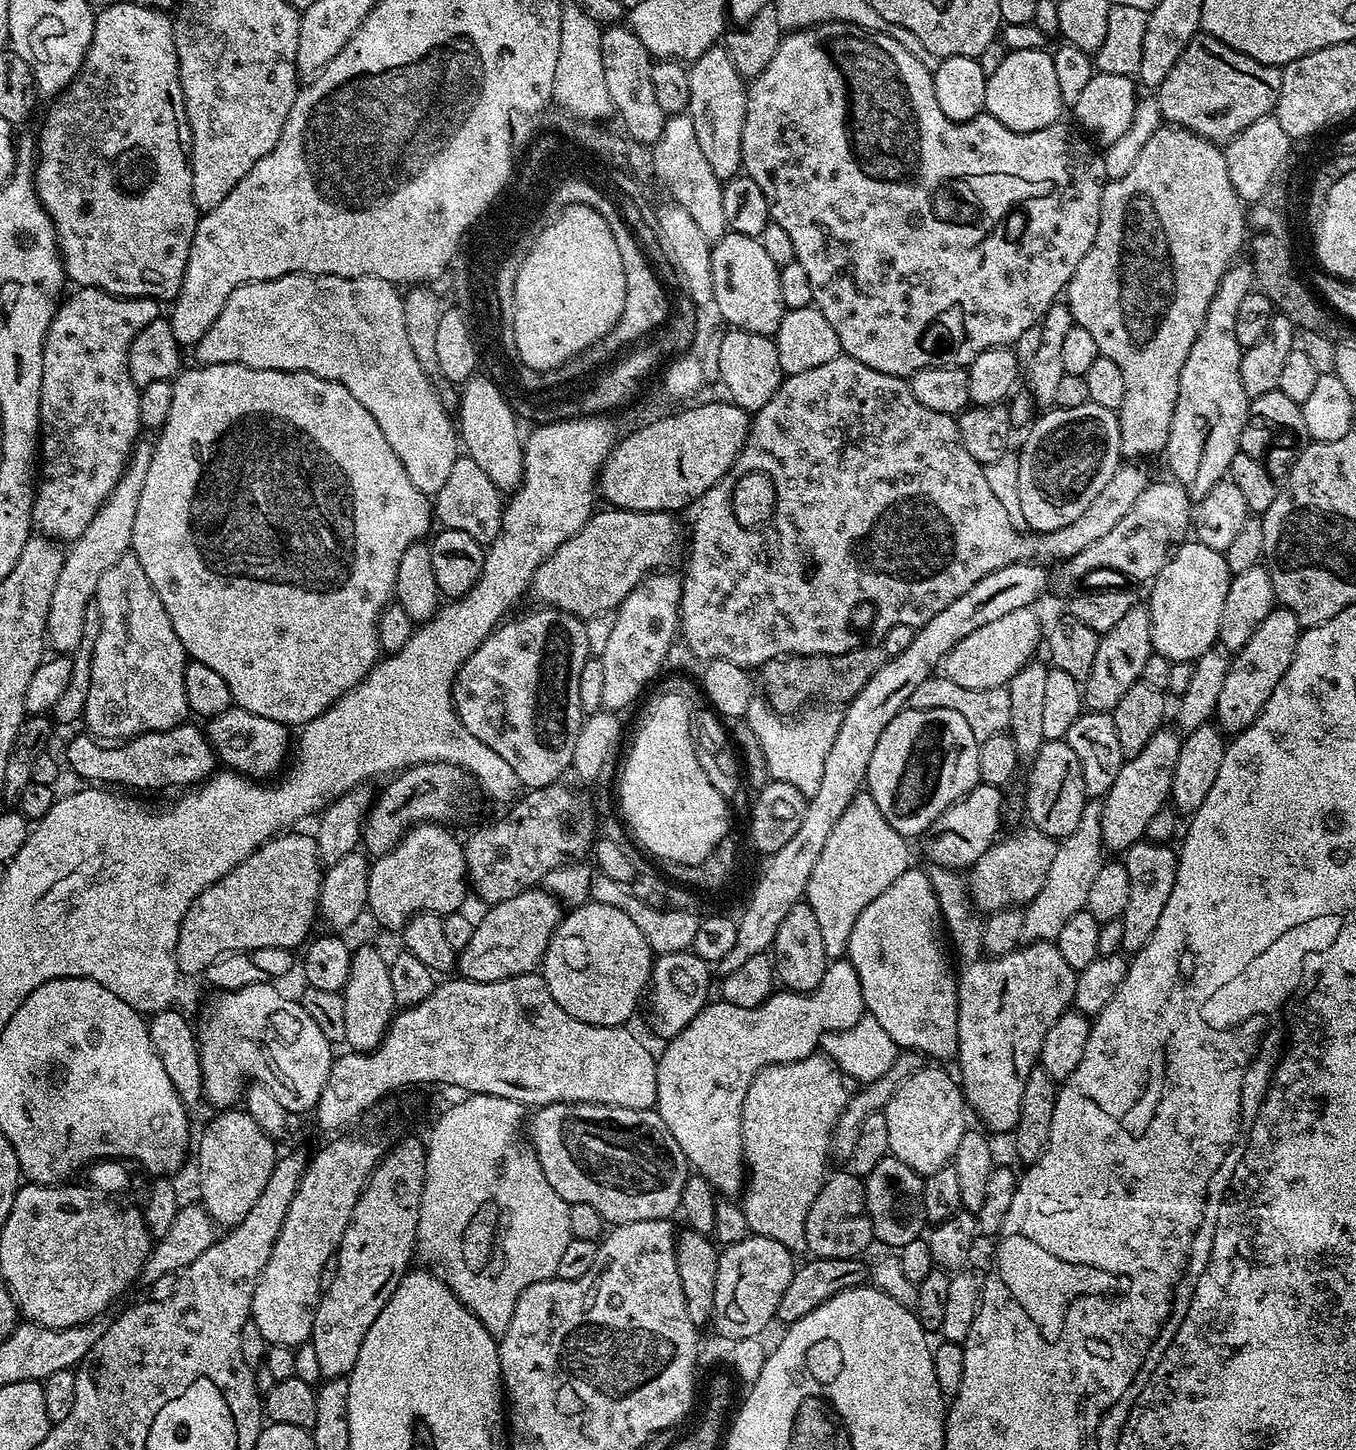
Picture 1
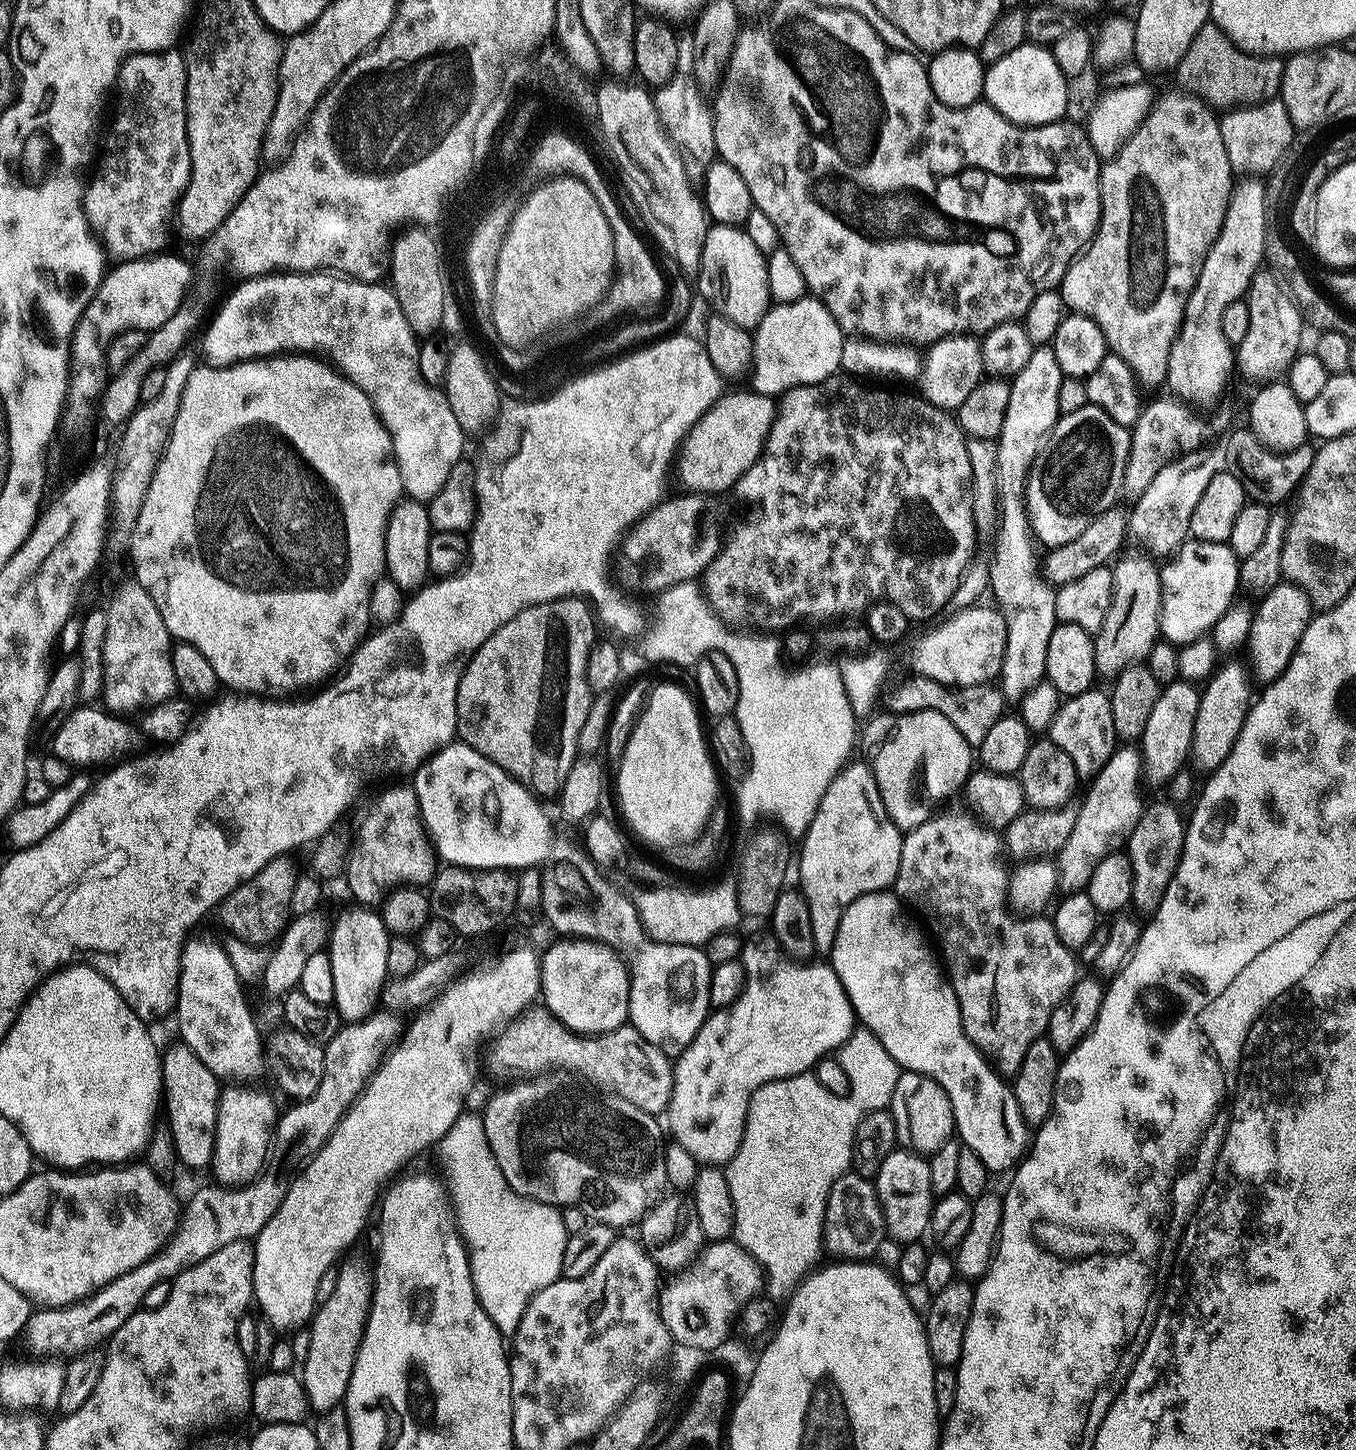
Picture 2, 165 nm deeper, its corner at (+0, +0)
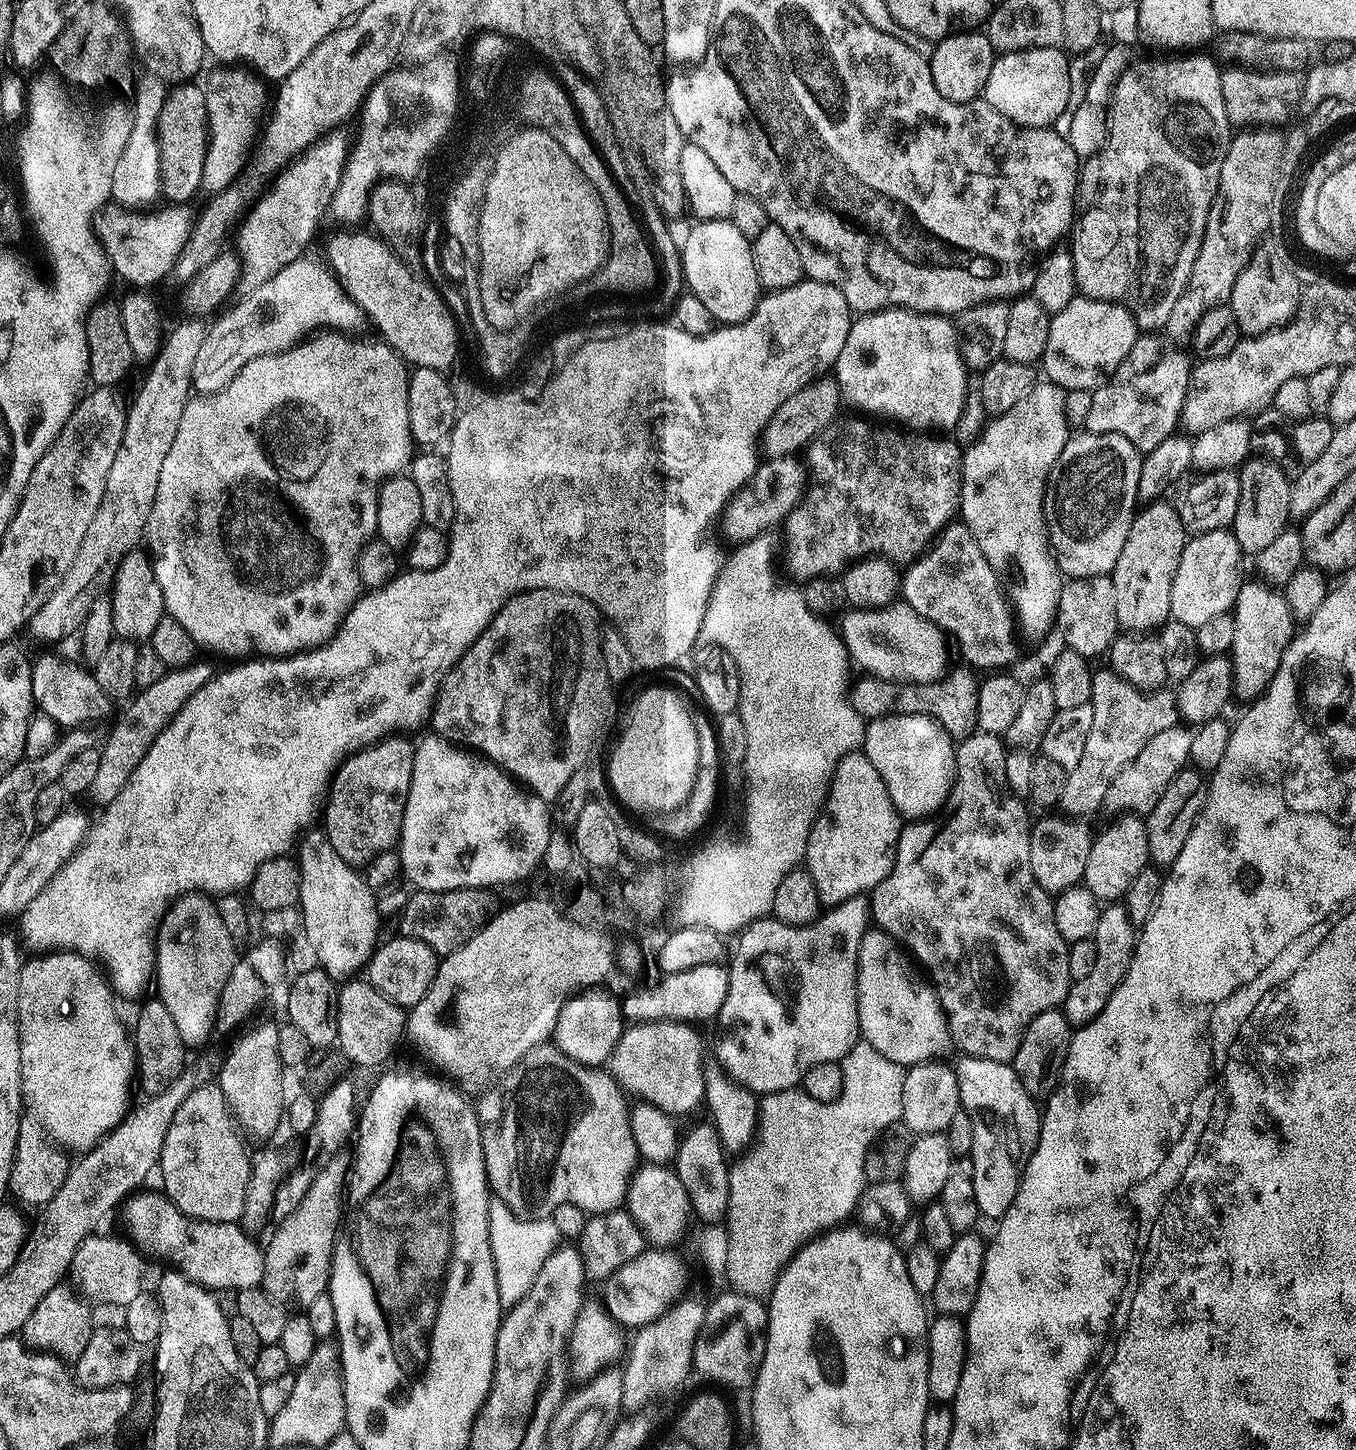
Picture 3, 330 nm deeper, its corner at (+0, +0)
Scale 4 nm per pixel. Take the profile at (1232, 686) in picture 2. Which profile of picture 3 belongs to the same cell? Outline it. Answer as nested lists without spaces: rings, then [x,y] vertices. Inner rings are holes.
[[[1241,583],[1240,593],[1234,605],[1234,642],[1230,659],[1232,661],[1232,691],[1235,699],[1251,702],[1268,691],[1268,683],[1274,678],[1282,662],[1282,654],[1294,635],[1292,612],[1283,595],[1263,583]]]

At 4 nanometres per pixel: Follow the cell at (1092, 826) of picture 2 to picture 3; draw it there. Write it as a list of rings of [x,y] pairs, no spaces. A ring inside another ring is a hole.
[[[1177,726],[1170,730],[1162,730],[1162,734],[1154,734],[1146,746],[1142,746],[1142,754],[1127,763],[1114,776],[1110,787],[1106,790],[1103,811],[1112,812],[1114,816],[1131,814],[1141,818],[1147,817],[1150,810],[1162,798],[1166,786],[1188,764],[1188,751],[1190,750],[1190,738],[1192,732],[1187,727]]]

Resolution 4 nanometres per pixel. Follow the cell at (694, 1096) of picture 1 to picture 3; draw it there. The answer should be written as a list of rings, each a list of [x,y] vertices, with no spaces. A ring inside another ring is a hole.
[[[862,895],[829,907],[813,924],[801,928],[765,918],[755,920],[739,933],[740,941],[736,948],[734,944],[728,968],[730,990],[718,1017],[724,1033],[714,1049],[720,1067],[730,1080],[755,1094],[781,1092],[797,1087],[810,1066],[843,1061],[845,1054],[861,1039],[856,1009],[857,952],[871,920],[871,899]]]

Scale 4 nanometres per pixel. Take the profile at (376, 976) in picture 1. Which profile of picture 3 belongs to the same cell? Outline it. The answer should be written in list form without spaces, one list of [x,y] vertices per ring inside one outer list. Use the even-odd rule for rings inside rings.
[[[312,830],[299,841],[300,919],[302,930],[317,955],[319,967],[337,982],[355,977],[365,967],[378,947],[376,935],[382,919],[376,909],[377,893],[365,877],[339,857],[323,831]]]

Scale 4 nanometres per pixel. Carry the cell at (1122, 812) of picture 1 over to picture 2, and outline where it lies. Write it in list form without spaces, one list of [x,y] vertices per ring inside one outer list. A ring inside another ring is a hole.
[[[1175,680],[1160,689],[1158,702],[1154,702],[1154,711],[1146,722],[1146,730],[1140,735],[1138,744],[1142,749],[1148,778],[1167,782],[1176,772],[1189,763],[1194,738],[1194,720],[1198,718],[1201,689],[1195,683]]]

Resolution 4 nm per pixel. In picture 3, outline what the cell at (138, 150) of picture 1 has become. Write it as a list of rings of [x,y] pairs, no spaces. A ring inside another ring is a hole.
[[[180,82],[177,88],[167,93],[160,116],[156,119],[156,141],[160,144],[160,178],[166,185],[166,192],[169,192],[176,202],[186,202],[196,191],[199,191],[202,180],[202,162],[208,148],[208,115],[205,112],[206,100],[203,87],[196,82]]]

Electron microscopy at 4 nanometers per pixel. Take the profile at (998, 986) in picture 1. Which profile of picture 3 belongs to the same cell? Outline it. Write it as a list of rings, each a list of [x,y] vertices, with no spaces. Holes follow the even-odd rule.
[[[975,731],[971,736],[956,744],[956,780],[952,783],[952,792],[943,808],[931,818],[908,822],[901,827],[900,837],[896,843],[894,866],[882,882],[872,889],[872,920],[879,931],[890,934],[918,961],[919,967],[930,977],[930,983],[936,989],[936,996],[944,1008],[944,1017],[948,1019],[948,1029],[952,1035],[952,1043],[966,1056],[977,1056],[994,1062],[1009,1063],[1014,1054],[1018,1054],[1018,1046],[1022,1042],[1022,1034],[1042,1014],[1051,1008],[1060,1008],[1072,985],[1070,978],[1070,958],[1068,957],[1068,941],[1058,934],[1058,926],[1054,926],[1053,897],[1034,878],[1034,870],[1030,870],[1030,834],[1032,824],[1028,820],[1028,812],[1024,809],[1025,801],[1012,795],[1006,782],[1006,758],[1008,752],[1000,736],[989,732]]]

